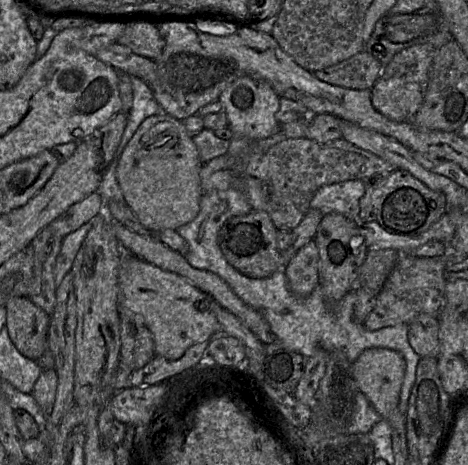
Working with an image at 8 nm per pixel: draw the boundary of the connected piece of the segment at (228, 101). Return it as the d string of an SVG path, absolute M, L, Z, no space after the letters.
M251 76L238 77L221 93L219 101L227 115L228 127L233 132L233 137L265 139L279 131L276 113L280 97L266 81Z

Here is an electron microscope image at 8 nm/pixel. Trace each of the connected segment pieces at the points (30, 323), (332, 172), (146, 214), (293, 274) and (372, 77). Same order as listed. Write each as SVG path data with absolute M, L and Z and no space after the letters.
M13 297L5 308L13 344L23 356L38 360L48 349L50 316L27 297Z
M288 138L271 146L265 152L250 155L242 181L235 183L239 187L252 209L267 212L274 226L285 232L292 232L310 208L310 201L315 192L322 186L351 180L364 180L373 175L390 173L397 170L382 158L365 151L345 139L337 139L327 143L319 143L308 138Z
M161 112L149 116L137 128L120 156L116 175L126 204L146 229L157 233L165 229L176 230L197 216L203 194L199 176L202 164L193 137L189 135L183 122Z
M311 240L283 267L287 287L293 294L306 297L319 285L318 261L318 248Z
M361 51L360 53L357 53L356 55L338 64L315 71L314 75L321 81L327 82L331 85L348 89L371 90L376 80L382 73L382 70L383 66L376 58L366 51Z

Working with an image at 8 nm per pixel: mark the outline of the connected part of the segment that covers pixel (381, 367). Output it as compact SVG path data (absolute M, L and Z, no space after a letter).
M387 348L366 349L352 363L352 376L359 391L365 395L382 419L387 419L398 406L405 371L404 357L399 352Z

